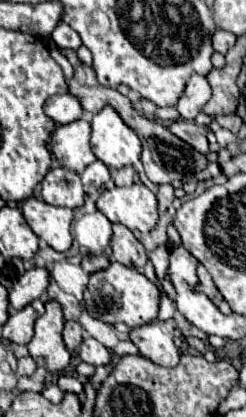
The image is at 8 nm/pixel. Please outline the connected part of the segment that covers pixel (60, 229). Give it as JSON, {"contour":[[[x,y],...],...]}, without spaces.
{"contour":[[[28,198],[22,202],[22,214],[32,232],[46,240],[56,252],[66,252],[72,246],[70,222],[72,210],[50,206],[40,198]]]}

